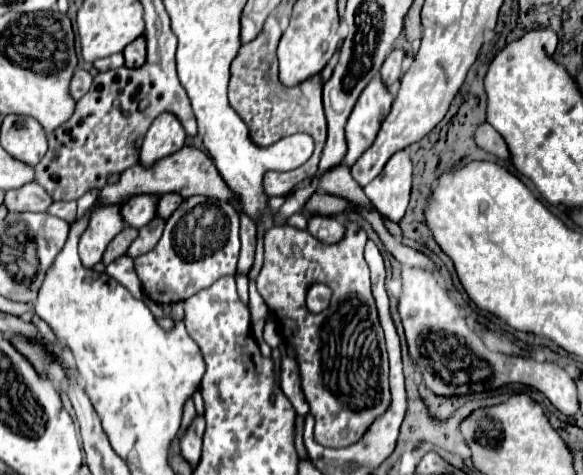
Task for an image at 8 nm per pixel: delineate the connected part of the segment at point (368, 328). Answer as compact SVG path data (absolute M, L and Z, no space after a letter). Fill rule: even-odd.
M346 220L344 238L336 244L322 244L308 230L296 230L292 226L274 226L264 234L264 266L256 278L256 288L266 306L276 318L282 334L282 342L292 348L300 368L300 386L310 406L310 414L316 420L314 440L330 448L346 448L364 436L364 430L372 426L392 400L388 386L388 354L384 342L384 330L378 320L376 302L370 288L370 270L364 260L366 232L358 222ZM312 284L326 284L332 290L332 300L326 310L312 314L306 308L306 292Z

